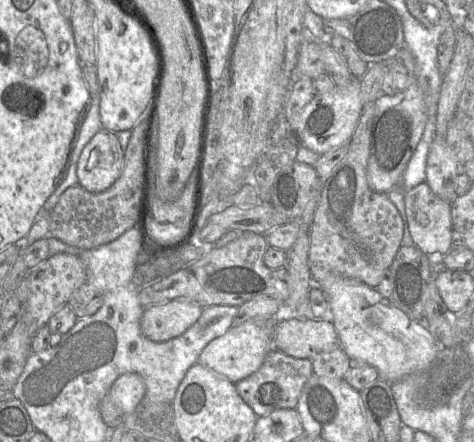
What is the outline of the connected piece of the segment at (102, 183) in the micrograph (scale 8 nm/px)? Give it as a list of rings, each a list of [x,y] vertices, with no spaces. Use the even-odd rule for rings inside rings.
[[[102,128],[80,154],[78,184],[93,193],[108,189],[122,174],[124,151],[116,132]]]

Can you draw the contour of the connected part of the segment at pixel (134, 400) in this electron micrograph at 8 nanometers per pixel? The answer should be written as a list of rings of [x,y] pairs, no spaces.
[[[127,372],[113,383],[110,393],[124,415],[132,413],[146,394],[145,382],[141,375]]]

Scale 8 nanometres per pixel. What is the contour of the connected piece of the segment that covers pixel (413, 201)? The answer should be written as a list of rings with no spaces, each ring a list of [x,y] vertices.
[[[427,182],[404,191],[404,198],[408,228],[414,244],[429,256],[441,260],[453,246],[450,204],[433,193]]]

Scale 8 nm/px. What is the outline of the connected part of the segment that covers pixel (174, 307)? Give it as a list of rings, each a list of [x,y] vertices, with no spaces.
[[[178,297],[173,301],[144,309],[140,325],[143,334],[155,342],[176,338],[201,316],[203,307],[195,301]]]

